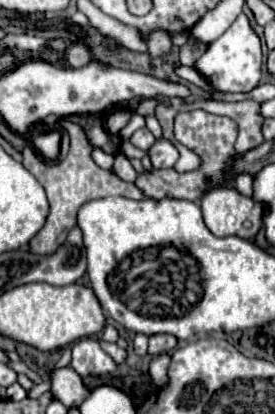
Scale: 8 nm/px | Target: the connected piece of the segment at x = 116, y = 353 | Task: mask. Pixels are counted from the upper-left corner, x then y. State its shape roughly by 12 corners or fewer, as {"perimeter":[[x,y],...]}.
{"perimeter":[[99,340],[105,350],[117,364],[125,360],[125,350],[117,344]]}

